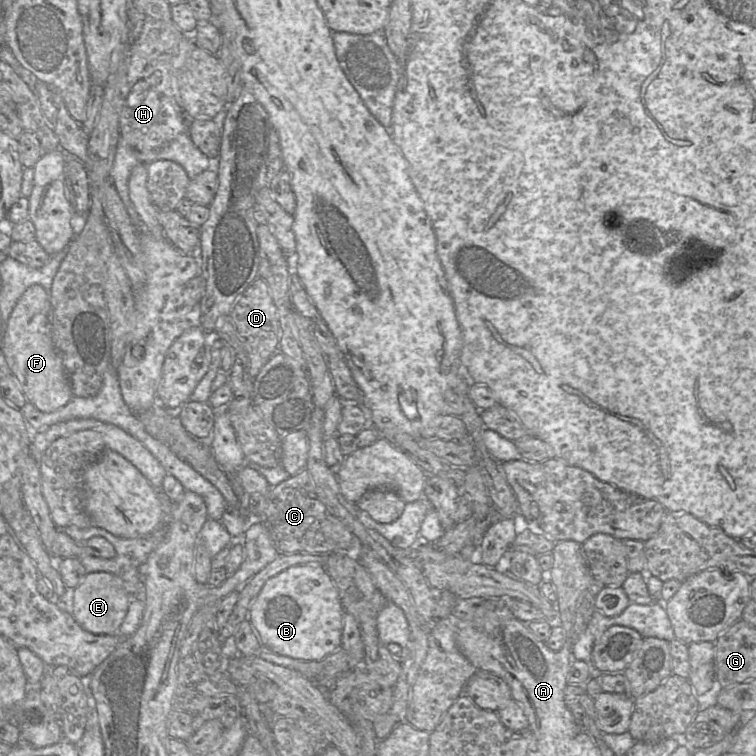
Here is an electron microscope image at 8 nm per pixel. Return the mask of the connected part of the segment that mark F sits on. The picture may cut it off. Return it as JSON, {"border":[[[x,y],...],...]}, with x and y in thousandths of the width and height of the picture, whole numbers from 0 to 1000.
{"border":[[[54,377],[38,378],[22,398],[7,430],[1,462],[36,530],[50,542],[71,545],[95,528],[94,511],[67,444],[66,394]]]}

